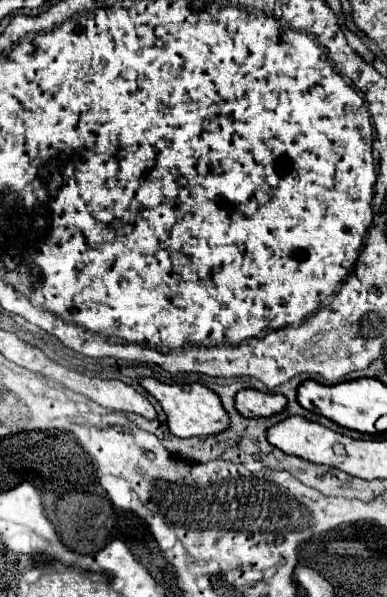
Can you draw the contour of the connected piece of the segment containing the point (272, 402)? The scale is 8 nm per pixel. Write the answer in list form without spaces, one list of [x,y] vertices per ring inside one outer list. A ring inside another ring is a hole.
[[[241,389],[235,395],[235,409],[243,417],[271,417],[283,411],[287,399],[277,393],[265,393],[257,389]]]

